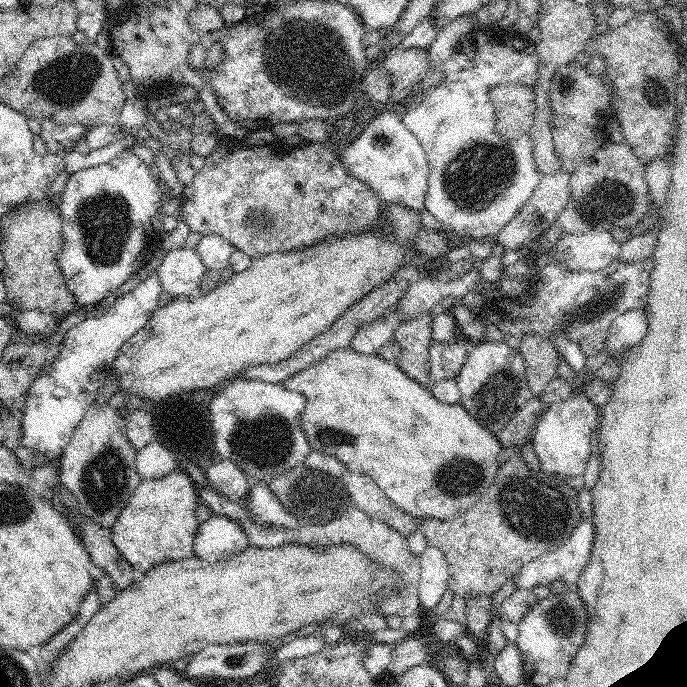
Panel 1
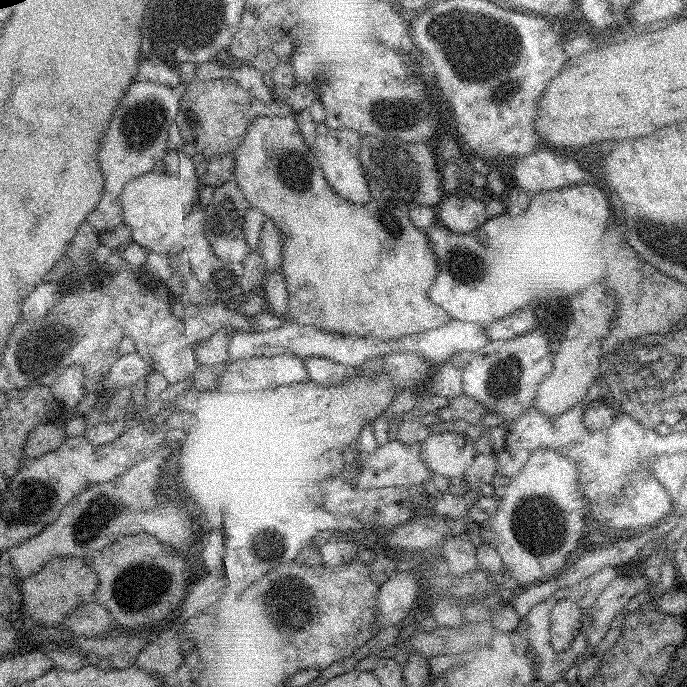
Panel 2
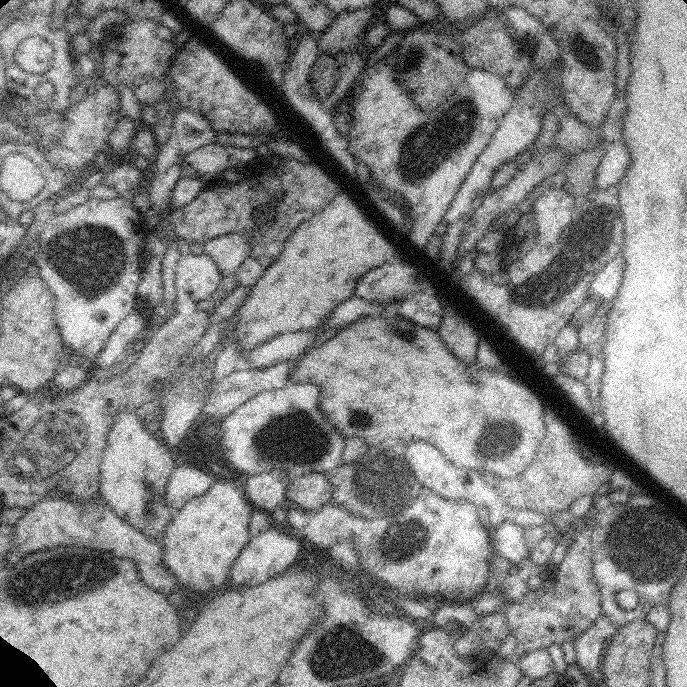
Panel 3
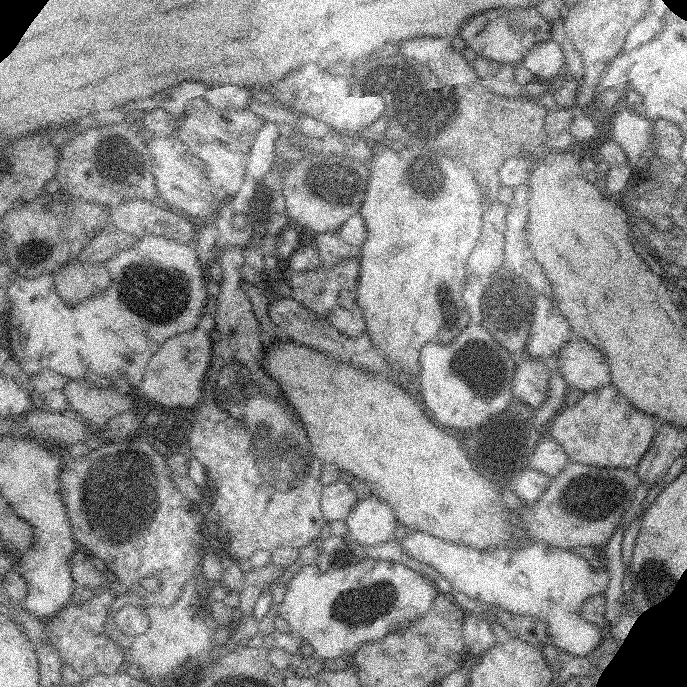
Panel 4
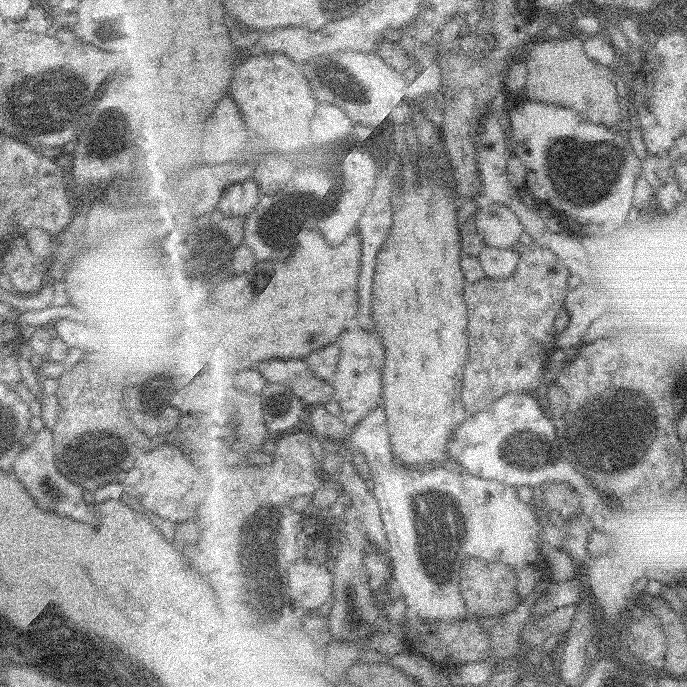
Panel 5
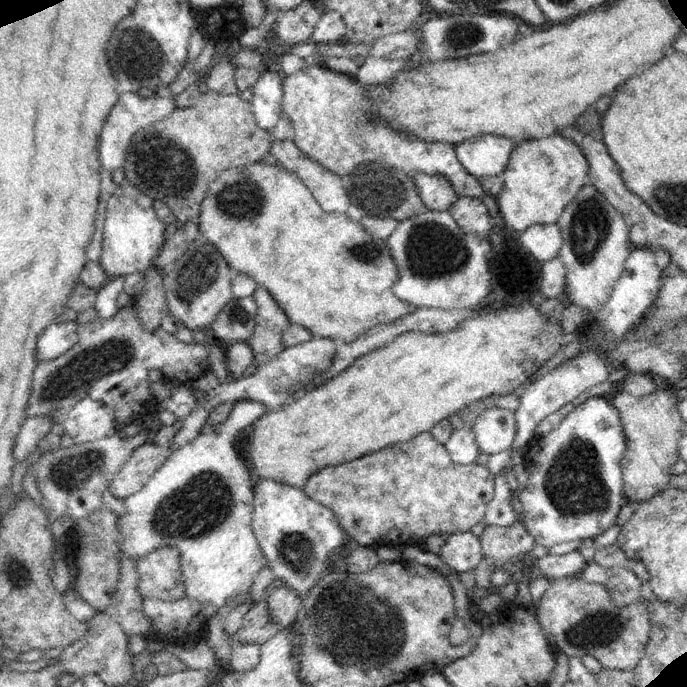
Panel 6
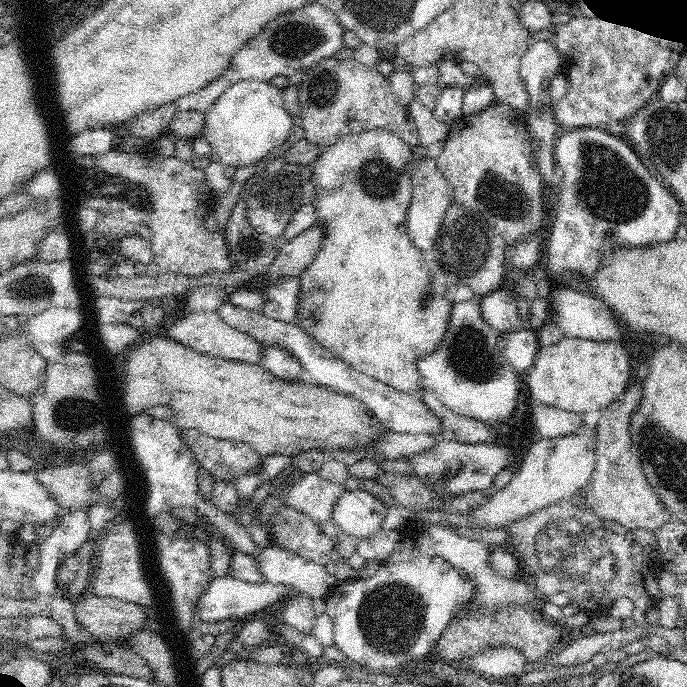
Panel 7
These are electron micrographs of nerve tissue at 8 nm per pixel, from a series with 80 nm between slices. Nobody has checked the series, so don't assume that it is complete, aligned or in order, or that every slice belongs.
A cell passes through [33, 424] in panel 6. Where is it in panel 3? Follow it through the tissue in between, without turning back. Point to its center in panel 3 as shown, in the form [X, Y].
[616, 161]

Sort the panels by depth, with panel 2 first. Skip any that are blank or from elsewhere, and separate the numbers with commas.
2, 7, 3, 5, 6, 1, 4

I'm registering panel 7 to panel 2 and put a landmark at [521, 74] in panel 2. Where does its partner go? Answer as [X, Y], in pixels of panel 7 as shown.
[627, 228]

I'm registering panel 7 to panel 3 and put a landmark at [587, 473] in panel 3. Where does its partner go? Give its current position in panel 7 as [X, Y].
[353, 77]

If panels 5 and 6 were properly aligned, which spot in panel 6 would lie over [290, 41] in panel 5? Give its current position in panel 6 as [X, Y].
[603, 174]

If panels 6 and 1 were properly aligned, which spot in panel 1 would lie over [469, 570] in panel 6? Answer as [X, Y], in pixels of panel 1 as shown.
[205, 125]

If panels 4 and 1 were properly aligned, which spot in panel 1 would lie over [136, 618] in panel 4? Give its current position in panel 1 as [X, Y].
[188, 24]

